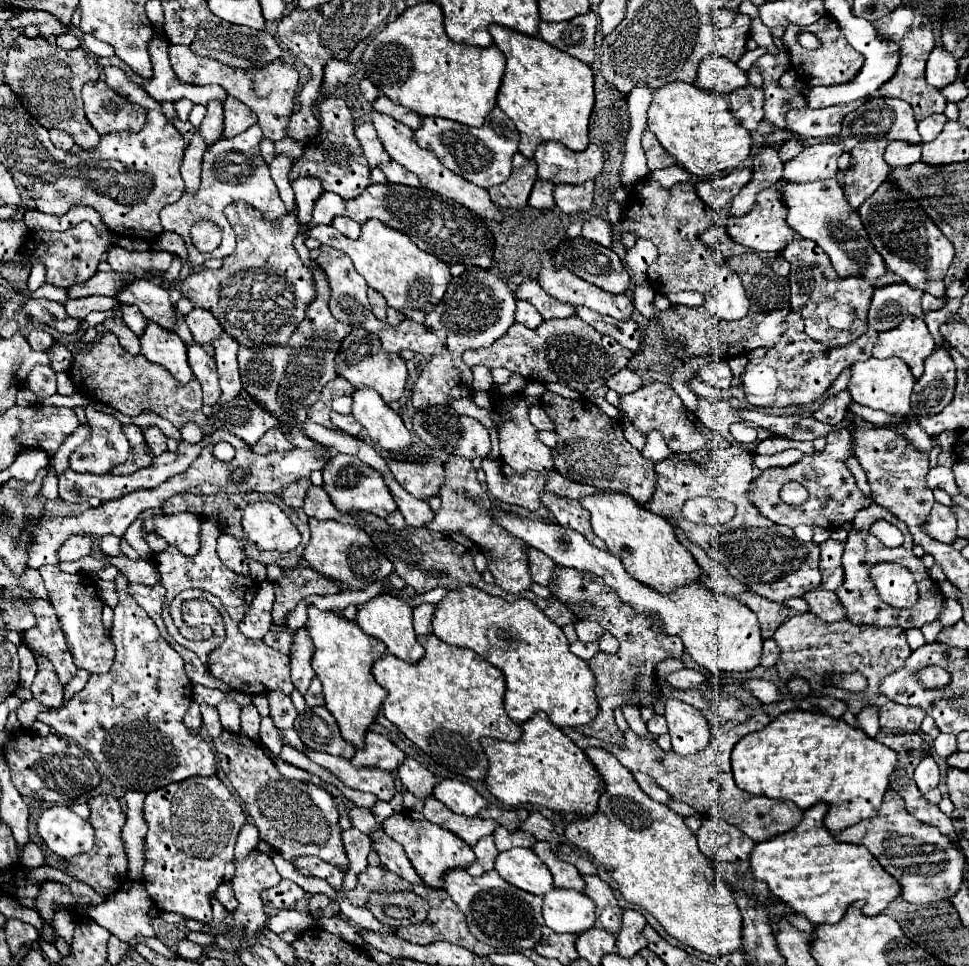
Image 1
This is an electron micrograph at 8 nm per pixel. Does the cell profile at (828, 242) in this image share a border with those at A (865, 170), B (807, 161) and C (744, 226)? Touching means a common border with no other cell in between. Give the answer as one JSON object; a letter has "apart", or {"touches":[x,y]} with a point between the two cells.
{"A":{"touches":[844,197]},"B":{"touches":[808,182]},"C":{"touches":[787,211]}}

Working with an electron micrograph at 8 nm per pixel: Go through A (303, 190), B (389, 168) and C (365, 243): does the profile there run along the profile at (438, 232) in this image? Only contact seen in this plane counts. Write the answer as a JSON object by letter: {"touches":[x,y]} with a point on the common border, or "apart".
{"A":{"touches":[312,207]},"B":{"touches":[403,184]},"C":{"touches":[409,237]}}

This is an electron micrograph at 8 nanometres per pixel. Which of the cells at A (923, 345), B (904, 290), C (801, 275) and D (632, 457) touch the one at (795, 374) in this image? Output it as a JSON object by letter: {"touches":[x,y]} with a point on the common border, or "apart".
{"A":{"touches":[874,345]},"B":{"touches":[874,329]},"C":{"touches":[820,341]},"D":"apart"}

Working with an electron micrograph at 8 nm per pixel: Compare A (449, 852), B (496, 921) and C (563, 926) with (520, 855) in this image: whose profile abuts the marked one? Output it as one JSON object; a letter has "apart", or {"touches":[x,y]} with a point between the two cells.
{"A":"apart","B":{"touches":[515,886]},"C":{"touches":[548,891]}}

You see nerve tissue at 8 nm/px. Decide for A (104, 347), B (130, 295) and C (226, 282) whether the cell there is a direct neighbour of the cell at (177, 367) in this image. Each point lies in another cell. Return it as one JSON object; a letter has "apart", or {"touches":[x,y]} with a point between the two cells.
{"A":{"touches":[164,367]},"B":{"touches":[161,326]},"C":"apart"}

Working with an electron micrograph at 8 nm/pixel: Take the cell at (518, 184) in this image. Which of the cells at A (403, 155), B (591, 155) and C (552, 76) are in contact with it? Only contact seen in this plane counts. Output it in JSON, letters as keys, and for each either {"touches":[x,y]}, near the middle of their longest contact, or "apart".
{"A":{"touches":[491,199]},"B":{"touches":[536,167]},"C":{"touches":[524,155]}}

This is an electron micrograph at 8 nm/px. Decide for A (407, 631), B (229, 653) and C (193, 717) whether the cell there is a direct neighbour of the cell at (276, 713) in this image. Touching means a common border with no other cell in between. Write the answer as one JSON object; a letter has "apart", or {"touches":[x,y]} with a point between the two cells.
{"A":"apart","B":{"touches":[279,691]},"C":"apart"}

